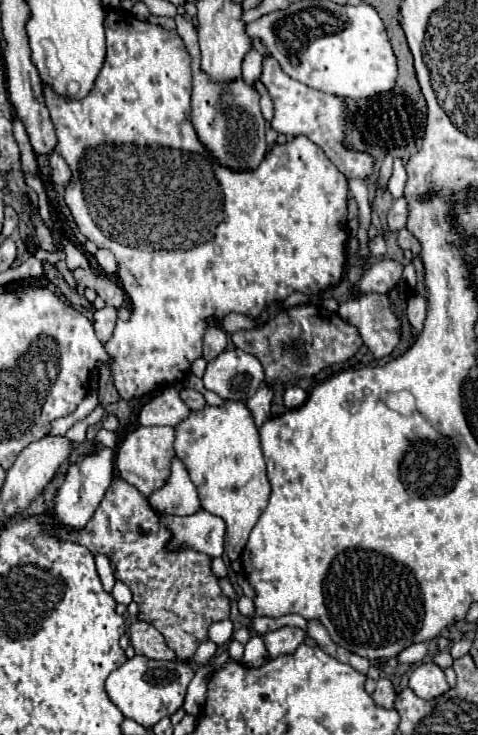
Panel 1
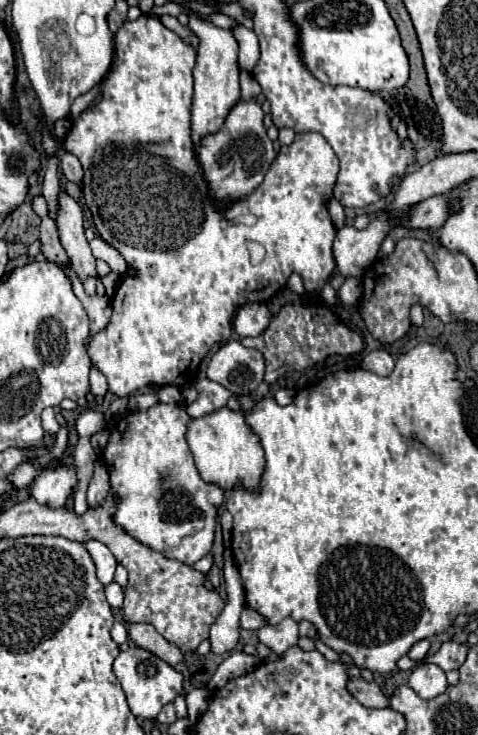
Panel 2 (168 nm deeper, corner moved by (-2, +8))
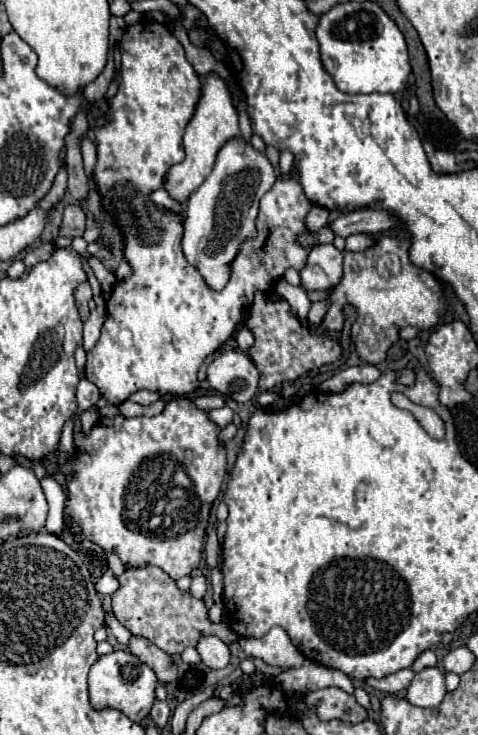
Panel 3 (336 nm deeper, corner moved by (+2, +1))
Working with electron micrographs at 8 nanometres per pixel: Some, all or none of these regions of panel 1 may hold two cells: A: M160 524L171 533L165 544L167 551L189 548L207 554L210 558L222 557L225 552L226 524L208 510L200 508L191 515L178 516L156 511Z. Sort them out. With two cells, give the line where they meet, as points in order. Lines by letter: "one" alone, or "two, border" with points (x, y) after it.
A: one

